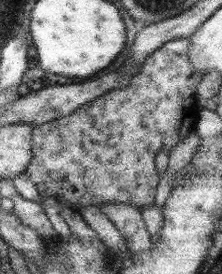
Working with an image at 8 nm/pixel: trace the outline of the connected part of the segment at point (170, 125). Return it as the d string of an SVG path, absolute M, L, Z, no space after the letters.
M191 37L171 40L145 60L144 66L139 68L139 73L126 87L105 92L69 116L35 125L32 148L34 159L27 173L37 183L41 196L55 199L63 196L76 211L89 204L99 207L109 201L129 203L141 210L155 206L155 194L161 178L155 166L155 156L159 150L171 150L185 136L189 136L197 122L196 94L205 73L191 63L187 53L191 48Z

